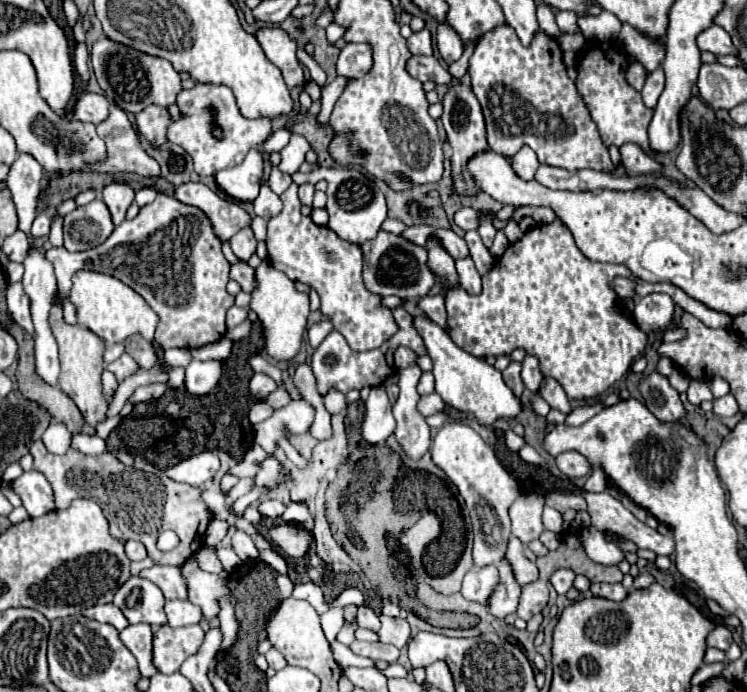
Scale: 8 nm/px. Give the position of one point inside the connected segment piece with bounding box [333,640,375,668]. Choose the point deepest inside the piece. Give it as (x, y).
(345, 657)

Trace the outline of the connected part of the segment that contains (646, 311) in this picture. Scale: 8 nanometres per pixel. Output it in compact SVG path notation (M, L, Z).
M647 294L635 302L633 316L643 332L663 332L673 318L673 308L675 304L669 294Z

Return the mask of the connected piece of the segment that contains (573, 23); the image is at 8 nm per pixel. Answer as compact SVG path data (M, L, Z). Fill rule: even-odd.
M557 12L555 22L557 22L559 30L565 34L579 34L581 32L577 26L577 14L575 12Z

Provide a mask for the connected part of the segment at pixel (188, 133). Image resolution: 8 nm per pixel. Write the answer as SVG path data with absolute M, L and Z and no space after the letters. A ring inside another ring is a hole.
M197 84L191 90L183 90L177 96L177 106L181 110L181 118L169 126L167 138L179 144L191 158L193 168L199 176L215 176L223 168L237 166L249 148L261 146L271 134L271 120L247 120L235 106L223 106L223 86L215 84ZM215 124L221 130L221 136L215 134Z

